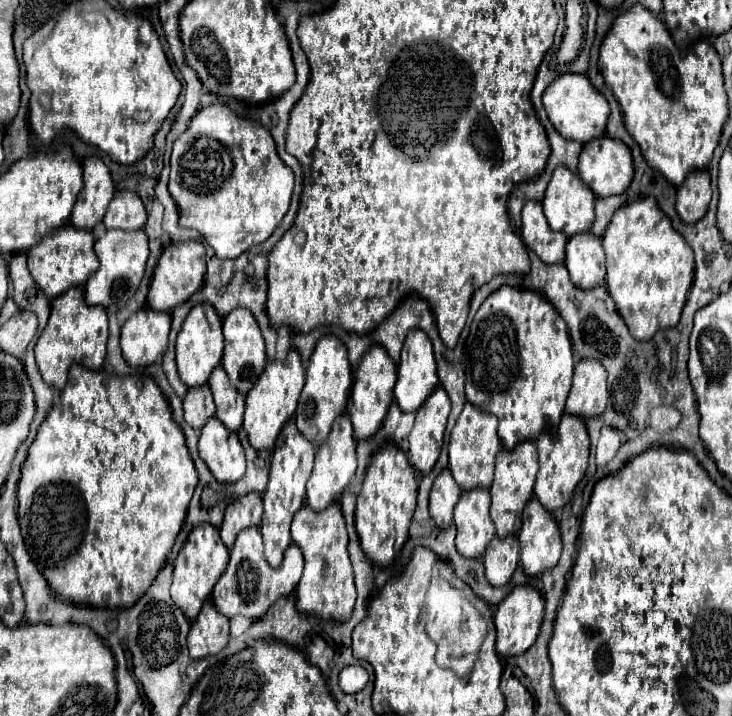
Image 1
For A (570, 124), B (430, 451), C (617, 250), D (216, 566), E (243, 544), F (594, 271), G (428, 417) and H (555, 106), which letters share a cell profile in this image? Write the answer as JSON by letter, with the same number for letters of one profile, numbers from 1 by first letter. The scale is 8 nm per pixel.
{"A":1,"B":2,"C":3,"D":4,"E":5,"F":6,"G":2,"H":1}

